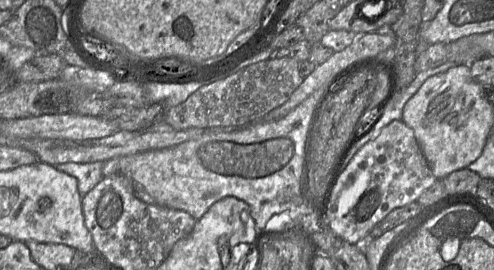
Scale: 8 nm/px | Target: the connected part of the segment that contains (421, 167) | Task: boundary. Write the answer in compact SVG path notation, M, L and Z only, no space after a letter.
M402 119L394 120L383 127L375 139L365 143L342 169L324 215L325 220L335 235L355 245L366 237L371 229L393 209L416 202L419 196L436 180L419 148L412 129Z

